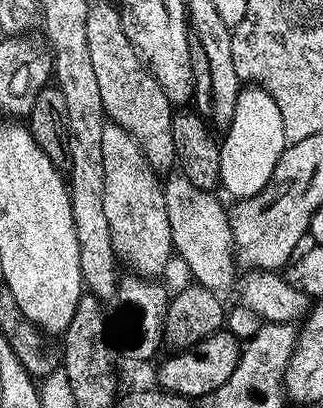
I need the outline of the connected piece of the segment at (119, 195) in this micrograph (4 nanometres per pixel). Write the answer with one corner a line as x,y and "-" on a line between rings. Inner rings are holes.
110,122
102,130
101,156
103,216
107,216
113,252
124,265
126,262
133,269
130,271
134,275
146,280
156,279
161,276
157,274
168,268
169,257
175,254
175,232
168,223
166,195
155,180
156,171
147,164
134,138
121,126

